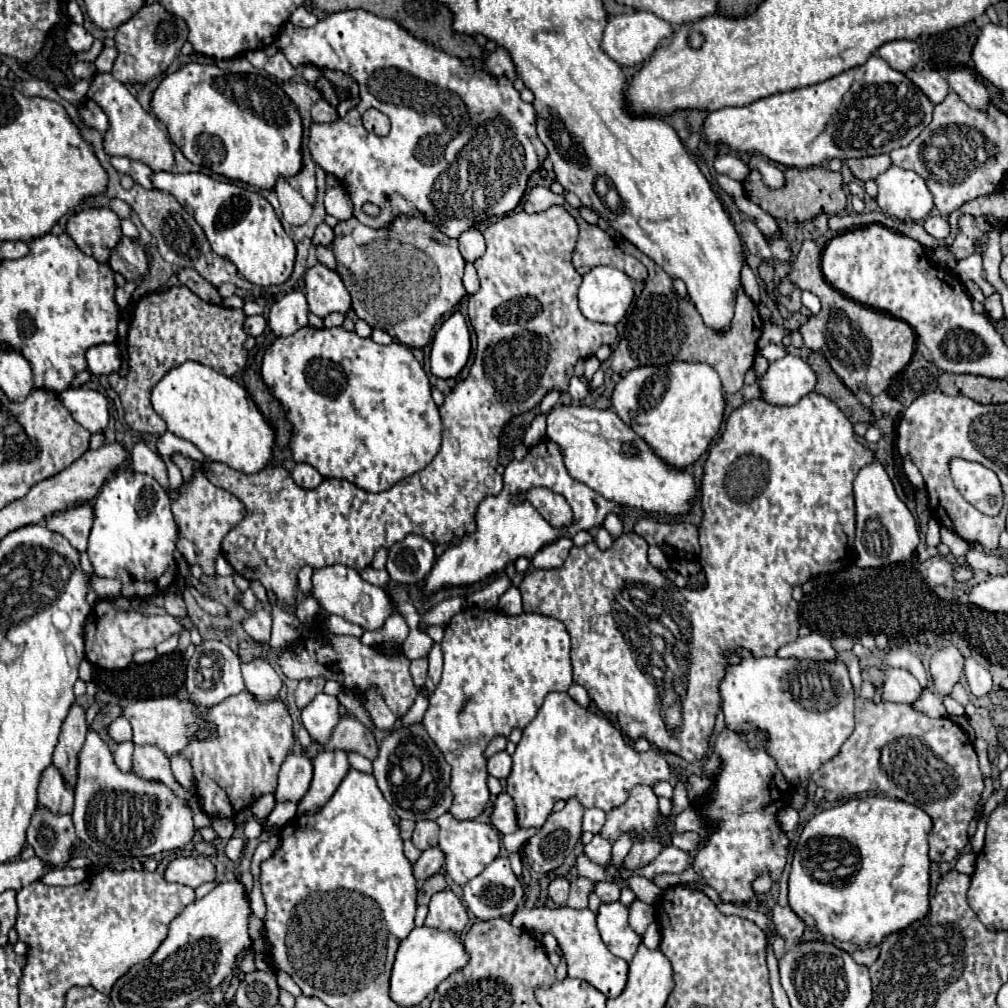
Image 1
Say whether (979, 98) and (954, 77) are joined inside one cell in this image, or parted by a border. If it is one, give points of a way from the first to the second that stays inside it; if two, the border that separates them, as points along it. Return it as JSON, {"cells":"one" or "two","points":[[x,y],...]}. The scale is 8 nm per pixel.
{"cells":"one","points":[[971,87]]}

